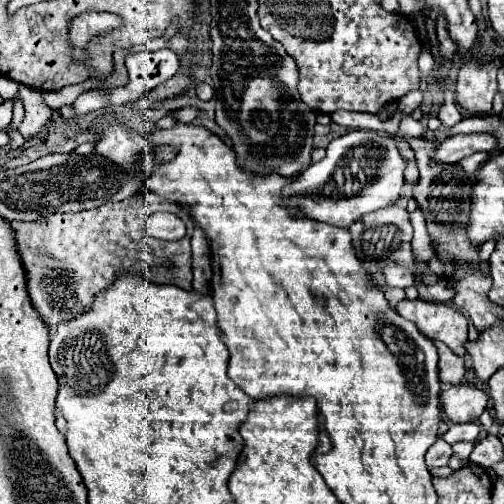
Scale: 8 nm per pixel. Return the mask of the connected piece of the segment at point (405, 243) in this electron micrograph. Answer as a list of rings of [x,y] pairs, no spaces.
[[[388,205],[384,209],[378,209],[374,213],[360,217],[360,221],[350,225],[348,229],[352,233],[352,245],[356,249],[356,255],[364,265],[378,265],[378,267],[402,265],[402,267],[416,271],[418,265],[410,251],[412,225],[410,225],[406,209],[400,209],[398,205]]]

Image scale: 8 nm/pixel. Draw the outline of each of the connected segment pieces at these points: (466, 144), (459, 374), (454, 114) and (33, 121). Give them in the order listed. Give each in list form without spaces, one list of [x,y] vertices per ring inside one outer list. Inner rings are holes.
[[[470,133],[470,135],[454,135],[448,137],[440,143],[436,151],[438,161],[454,161],[458,163],[460,159],[474,155],[478,151],[492,151],[498,147],[498,139],[492,133]]]
[[[434,343],[436,349],[438,349],[438,375],[440,375],[440,381],[442,383],[448,383],[448,385],[458,385],[466,373],[464,369],[464,359],[462,357],[456,357],[444,343]]]
[[[444,103],[442,109],[440,109],[440,113],[438,113],[438,117],[442,119],[442,123],[446,127],[452,127],[452,125],[456,125],[456,123],[460,123],[464,119],[462,113],[456,109],[454,103]]]
[[[20,85],[18,97],[22,99],[24,109],[26,109],[26,117],[22,125],[18,127],[18,131],[24,135],[24,139],[30,139],[38,131],[42,131],[44,125],[50,121],[52,109],[44,103],[42,93],[38,89],[28,89],[26,85]]]

